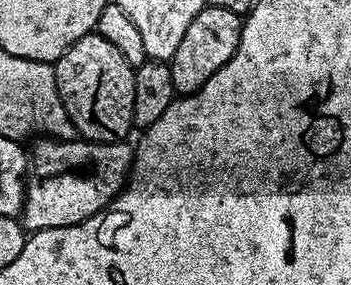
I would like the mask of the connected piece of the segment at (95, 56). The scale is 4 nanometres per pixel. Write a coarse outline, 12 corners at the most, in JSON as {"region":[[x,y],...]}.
{"region":[[97,30],[53,61],[75,133],[134,128],[134,67]]}

